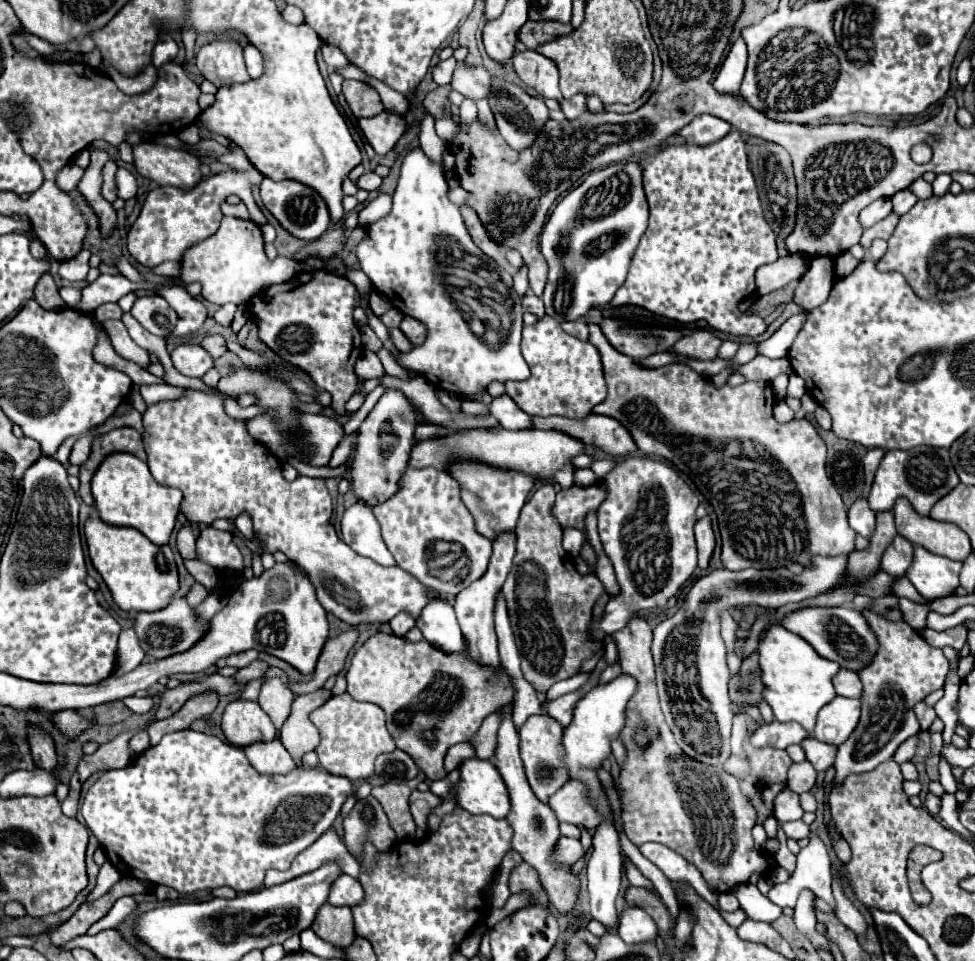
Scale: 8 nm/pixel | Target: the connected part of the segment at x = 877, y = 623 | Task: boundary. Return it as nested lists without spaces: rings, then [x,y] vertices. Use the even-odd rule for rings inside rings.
[[[863,611],[863,617],[875,633],[879,649],[871,663],[857,673],[863,683],[861,719],[847,743],[837,747],[835,783],[841,783],[851,773],[873,771],[879,763],[891,759],[905,739],[917,735],[921,727],[913,713],[913,705],[941,689],[947,677],[947,657],[941,649],[931,647],[919,631],[911,629],[905,621],[889,621],[873,611]]]

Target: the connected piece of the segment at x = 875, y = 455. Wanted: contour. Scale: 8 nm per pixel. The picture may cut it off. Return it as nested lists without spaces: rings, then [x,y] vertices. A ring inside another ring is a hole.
[[[871,449],[865,457],[863,457],[863,467],[865,467],[865,485],[871,485],[873,483],[873,475],[879,467],[879,461],[883,459],[885,451],[879,451],[879,449]]]

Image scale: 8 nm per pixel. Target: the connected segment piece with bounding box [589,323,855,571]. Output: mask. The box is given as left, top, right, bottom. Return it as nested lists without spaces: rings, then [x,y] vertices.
[[[589,323],[589,331],[589,341],[601,355],[609,389],[607,399],[599,403],[593,413],[617,419],[623,427],[627,427],[635,439],[635,445],[645,455],[663,457],[691,477],[691,481],[705,495],[705,499],[709,499],[717,513],[723,539],[721,561],[725,569],[743,571],[749,567],[781,567],[781,543],[785,549],[783,563],[801,565],[809,563],[811,555],[849,555],[855,549],[855,531],[847,523],[847,509],[825,471],[827,447],[823,439],[807,419],[795,419],[787,425],[775,421],[775,397],[769,381],[747,381],[737,387],[715,387],[709,377],[701,377],[685,363],[643,369],[635,365],[633,359],[613,349],[599,325]]]

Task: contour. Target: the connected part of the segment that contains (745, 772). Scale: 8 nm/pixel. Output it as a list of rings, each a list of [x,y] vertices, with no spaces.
[[[749,721],[747,725],[747,737],[743,741],[743,757],[739,755],[731,755],[725,763],[723,763],[723,771],[731,773],[733,777],[737,777],[739,785],[741,785],[741,793],[751,801],[751,805],[755,807],[757,811],[757,823],[763,825],[765,819],[773,817],[775,815],[775,807],[773,807],[773,801],[775,797],[787,787],[787,769],[789,765],[793,763],[787,755],[787,751],[781,751],[781,749],[773,749],[773,747],[753,747],[749,743],[749,737],[755,733],[755,729],[759,727],[761,723],[755,723],[755,721]]]

